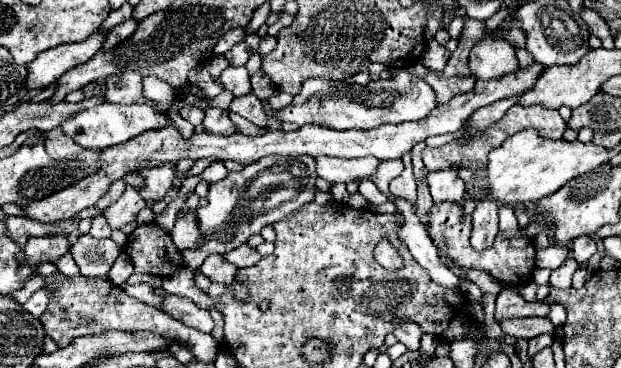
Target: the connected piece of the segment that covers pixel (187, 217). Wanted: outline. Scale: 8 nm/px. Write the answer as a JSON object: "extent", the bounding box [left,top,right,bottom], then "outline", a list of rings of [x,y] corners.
{"extent":[170,209,204,251],"outline":[[[196,209],[180,211],[176,215],[176,223],[174,223],[174,229],[170,231],[170,237],[180,251],[196,249],[196,245],[200,245],[200,241],[204,241],[202,233],[196,225]]]}

